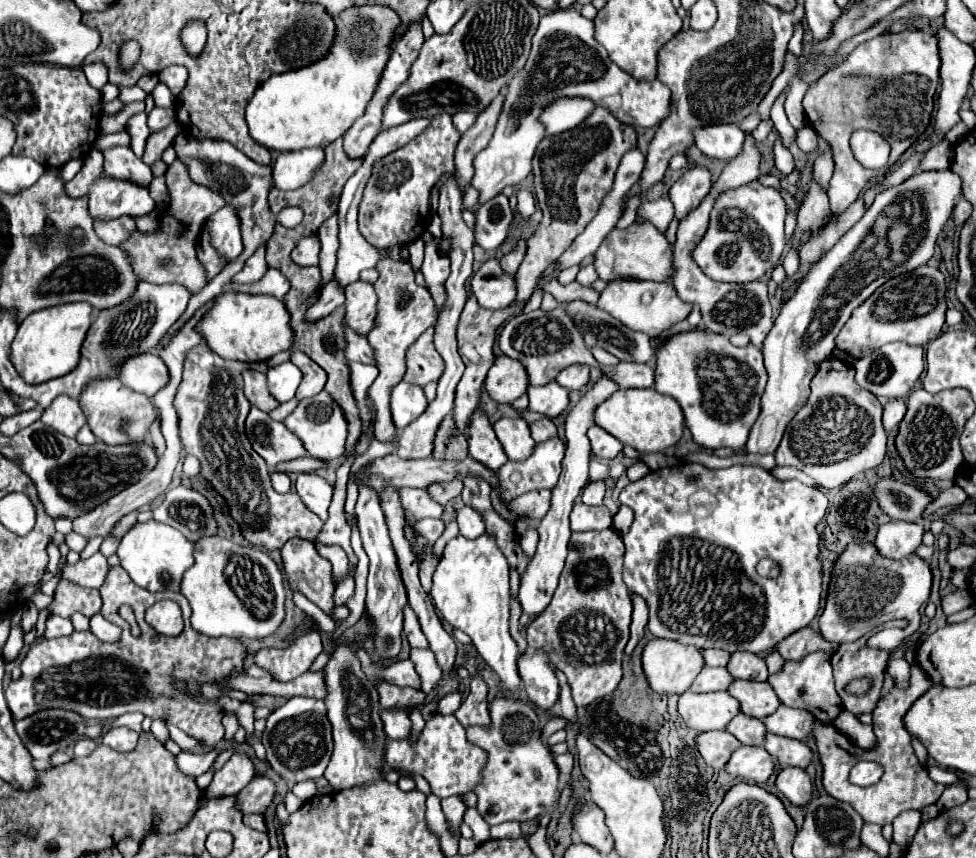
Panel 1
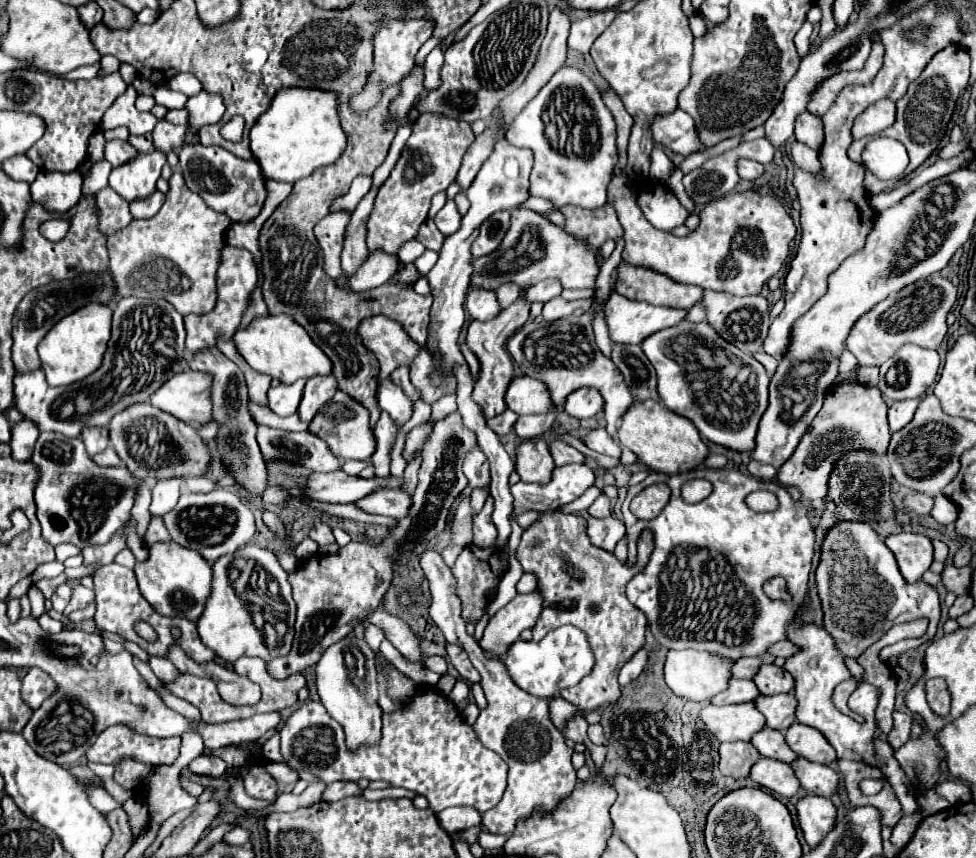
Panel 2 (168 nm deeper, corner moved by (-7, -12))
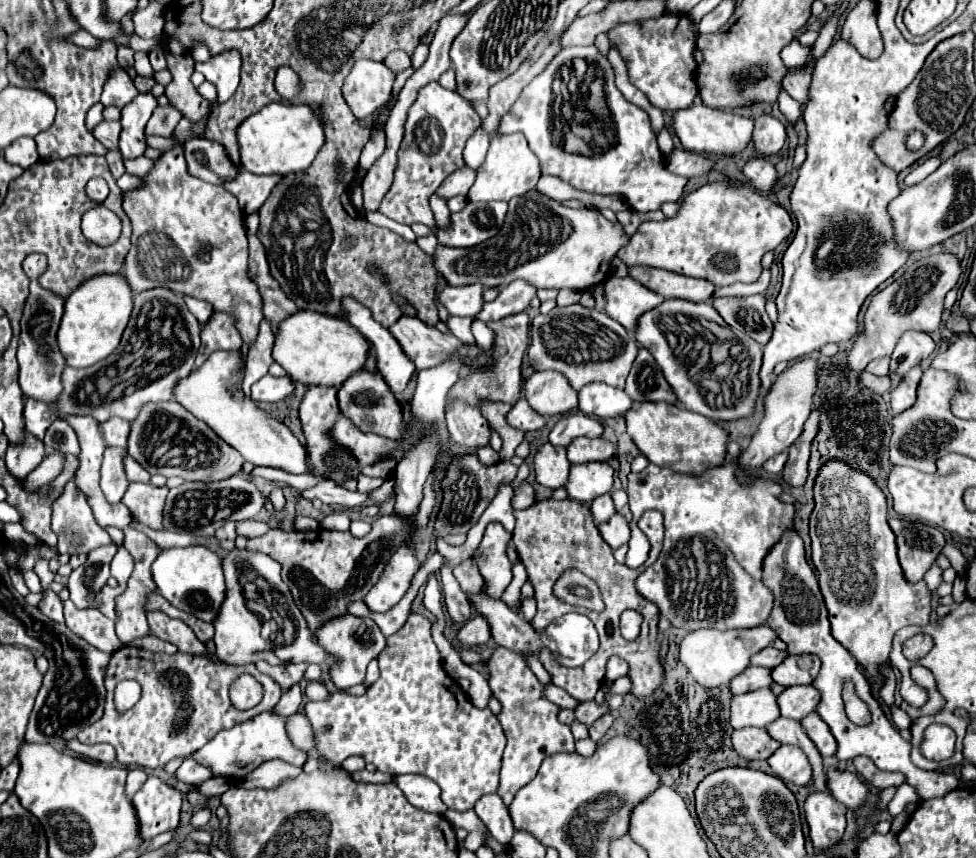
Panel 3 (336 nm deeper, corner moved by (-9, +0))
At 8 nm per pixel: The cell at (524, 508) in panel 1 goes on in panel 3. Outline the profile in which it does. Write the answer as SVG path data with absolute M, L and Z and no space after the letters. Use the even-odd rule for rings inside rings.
M522 482L518 488L514 488L514 496L512 496L512 508L514 510L530 508L534 502L536 502L534 488L528 482Z

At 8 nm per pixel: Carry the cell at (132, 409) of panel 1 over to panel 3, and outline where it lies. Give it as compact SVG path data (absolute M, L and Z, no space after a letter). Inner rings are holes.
M174 400L148 402L142 406L138 418L130 424L130 436L126 452L142 464L150 474L162 474L166 478L180 476L184 480L222 480L236 474L242 468L242 456L230 448L220 436L216 436L204 422L190 414Z

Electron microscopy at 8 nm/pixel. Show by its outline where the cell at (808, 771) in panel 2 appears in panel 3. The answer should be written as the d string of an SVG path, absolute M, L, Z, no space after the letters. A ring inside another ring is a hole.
M830 766L830 768L826 768L826 776L828 776L830 794L838 802L842 802L846 808L856 808L856 806L864 804L868 786L864 782L860 782L856 774Z

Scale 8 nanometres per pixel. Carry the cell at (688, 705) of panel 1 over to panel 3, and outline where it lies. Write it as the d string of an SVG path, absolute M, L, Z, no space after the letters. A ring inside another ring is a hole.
M760 688L754 692L732 696L730 726L736 730L746 728L746 726L758 726L758 728L768 726L780 716L774 700L776 696L772 694L770 688Z

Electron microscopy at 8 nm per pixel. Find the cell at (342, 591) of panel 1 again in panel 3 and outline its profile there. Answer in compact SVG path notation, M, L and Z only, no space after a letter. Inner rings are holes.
M408 616L406 624L396 632L392 634L388 640L386 640L386 648L380 652L378 656L378 662L380 662L380 678L378 682L374 682L370 686L370 690L364 694L364 696L350 696L346 692L332 692L326 700L320 700L320 702L306 702L304 706L304 712L306 712L306 718L310 720L310 726L314 730L314 744L316 744L316 752L324 758L328 758L334 766L340 766L346 758L350 756L362 756L366 762L372 762L380 772L386 772L390 776L398 776L398 774L422 774L422 776L428 776L432 778L440 790L442 790L442 802L452 808L452 810L458 810L458 812L464 812L464 810L470 810L474 806L474 802L484 796L484 794L494 794L496 788L498 788L498 774L500 774L500 760L502 760L502 752L504 752L504 746L506 746L506 736L496 720L496 716L484 708L484 710L478 710L470 704L466 692L444 672L442 668L442 660L440 660L440 654L438 654L438 648L432 640L432 634L430 634L430 622L422 616Z

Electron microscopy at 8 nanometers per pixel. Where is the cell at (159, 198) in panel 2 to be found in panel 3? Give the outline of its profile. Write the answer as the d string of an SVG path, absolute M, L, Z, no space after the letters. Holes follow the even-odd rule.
M124 174L120 180L118 180L118 186L128 192L128 190L136 190L142 186L142 180L138 176L132 176L132 174Z

